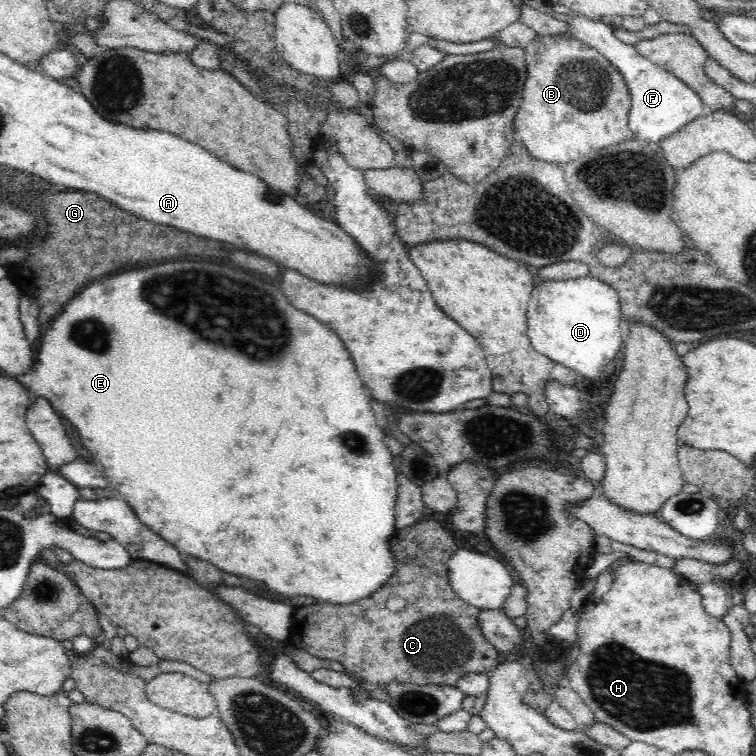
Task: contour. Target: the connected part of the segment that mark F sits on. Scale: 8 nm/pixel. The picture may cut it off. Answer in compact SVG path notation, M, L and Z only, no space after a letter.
M571 12L570 16L573 19L568 22L568 31L564 36L578 39L595 48L616 67L618 72L622 73L630 89L630 99L632 99L627 124L638 141L657 146L668 139L668 136L672 136L686 124L692 123L692 120L696 120L708 111L702 99L684 84L684 81L678 79L672 72L644 58L635 49L635 45L625 44L616 38L610 25L603 20L590 20L581 14Z

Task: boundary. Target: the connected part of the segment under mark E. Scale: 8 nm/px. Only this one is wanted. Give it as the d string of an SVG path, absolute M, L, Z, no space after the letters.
M162 261L161 264L130 270L82 288L42 334L36 363L24 376L18 376L18 381L28 389L30 398L48 398L52 406L78 428L82 444L88 448L110 486L128 498L125 501L142 524L172 544L183 558L200 559L228 574L262 580L270 590L286 598L312 596L320 602L354 604L372 596L395 572L390 544L396 532L398 472L392 465L392 452L384 443L385 434L374 420L370 396L364 396L362 380L343 340L316 318L296 310L280 288L271 286L268 274L239 267L232 261L230 268L202 262L168 264Z

